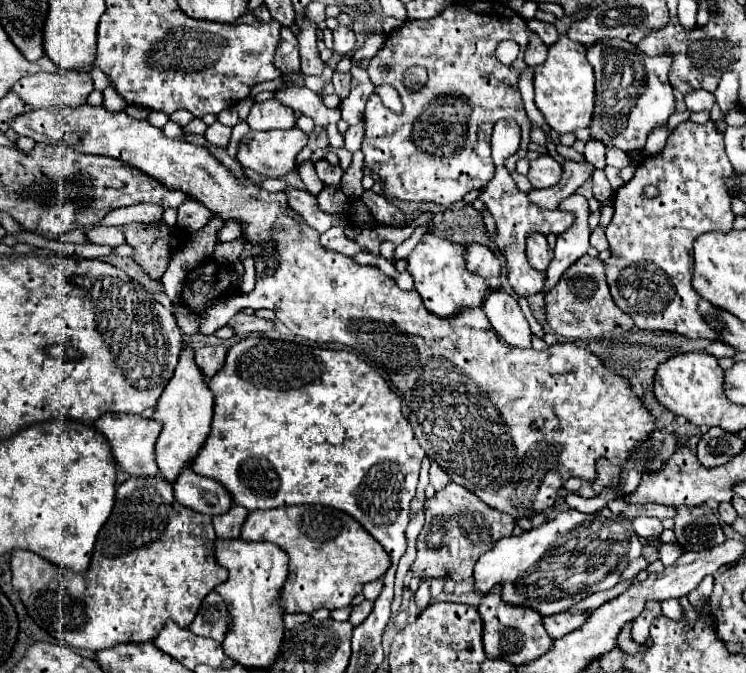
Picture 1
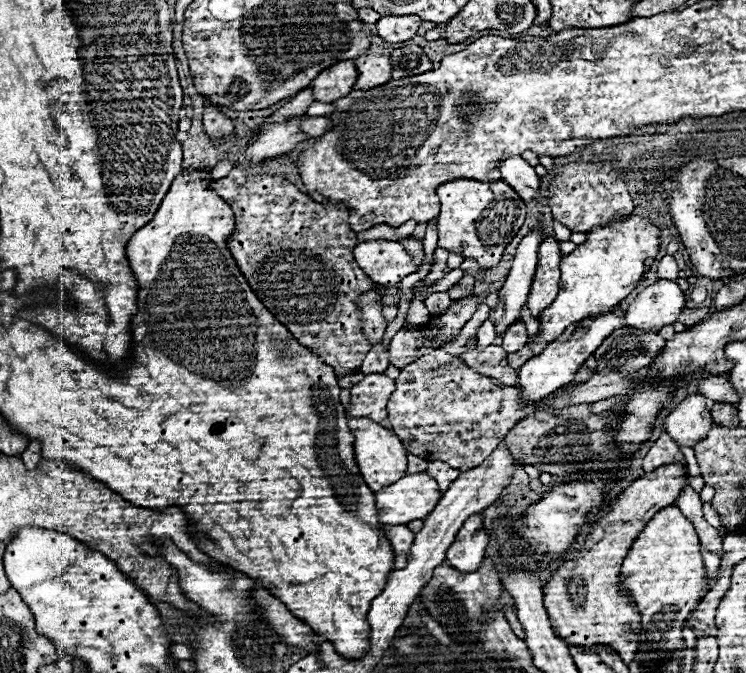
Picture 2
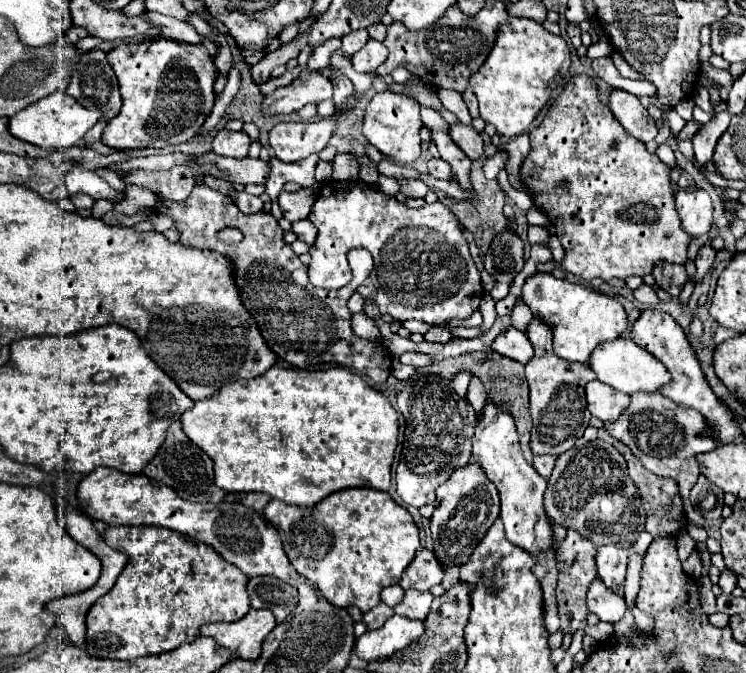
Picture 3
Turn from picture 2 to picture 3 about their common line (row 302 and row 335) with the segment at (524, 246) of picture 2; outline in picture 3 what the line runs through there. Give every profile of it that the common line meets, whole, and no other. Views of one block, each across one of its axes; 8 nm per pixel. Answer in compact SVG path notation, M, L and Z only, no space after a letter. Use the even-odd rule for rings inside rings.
M510 326L506 332L502 332L490 346L494 352L506 356L506 358L512 358L520 364L526 364L532 356L534 356L534 350L532 350L532 344L528 340L528 336L520 330L516 330L514 326Z

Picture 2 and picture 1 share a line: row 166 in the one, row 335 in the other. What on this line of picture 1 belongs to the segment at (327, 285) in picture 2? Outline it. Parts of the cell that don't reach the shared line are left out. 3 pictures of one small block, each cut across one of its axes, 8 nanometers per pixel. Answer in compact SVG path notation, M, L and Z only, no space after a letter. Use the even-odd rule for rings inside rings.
M246 314L232 316L228 326L234 330L234 334L238 338L248 338L252 334L264 334L264 332L274 330L274 322L272 320L260 320L256 316L246 316Z

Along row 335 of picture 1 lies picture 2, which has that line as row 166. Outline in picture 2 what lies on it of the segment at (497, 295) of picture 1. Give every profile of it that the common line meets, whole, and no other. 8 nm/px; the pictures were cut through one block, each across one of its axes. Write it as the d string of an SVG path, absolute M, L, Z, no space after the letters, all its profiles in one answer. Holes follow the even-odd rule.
M510 156L500 162L500 174L506 184L510 184L526 202L534 200L540 188L538 174L522 156Z

